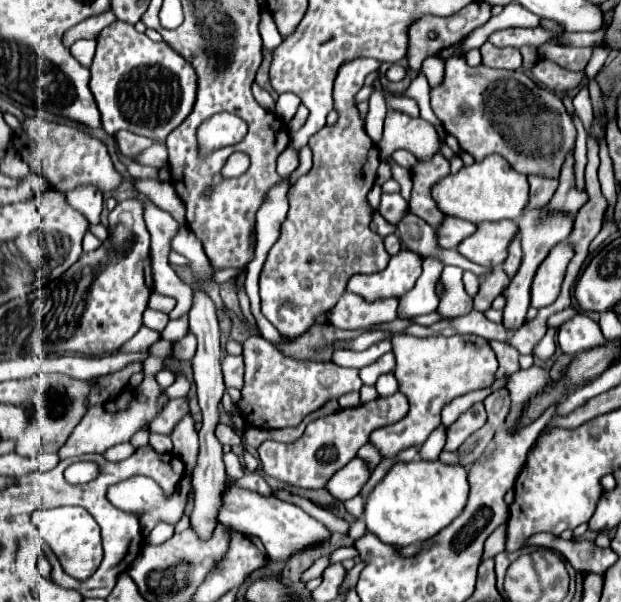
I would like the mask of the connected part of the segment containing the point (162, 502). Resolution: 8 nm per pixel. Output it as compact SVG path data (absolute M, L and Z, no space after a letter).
M188 474L182 478L182 482L178 484L178 490L176 490L170 498L166 498L166 496L162 494L160 486L158 486L152 478L146 478L146 476L132 476L132 478L128 478L128 480L120 482L120 484L110 486L110 488L108 488L108 500L110 500L116 508L120 508L120 510L138 512L138 514L140 514L142 530L144 530L144 532L150 532L150 530L156 526L156 522L160 522L160 520L176 524L176 522L182 518L184 506L186 506L186 494L188 494L188 490L190 490L190 476L188 476Z

